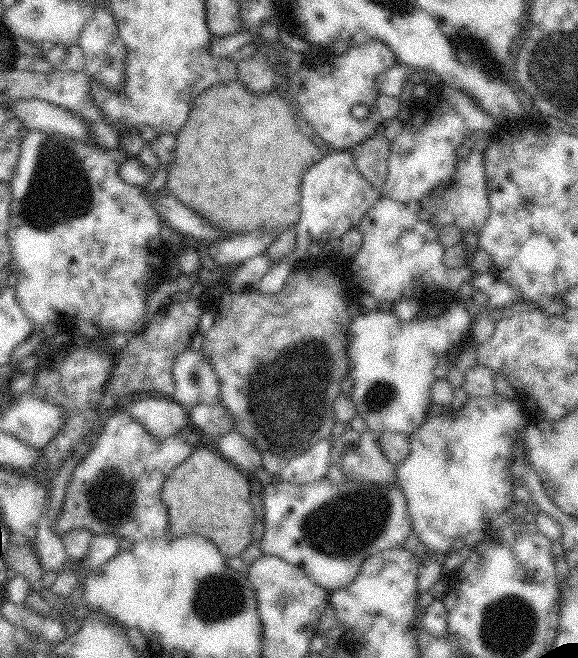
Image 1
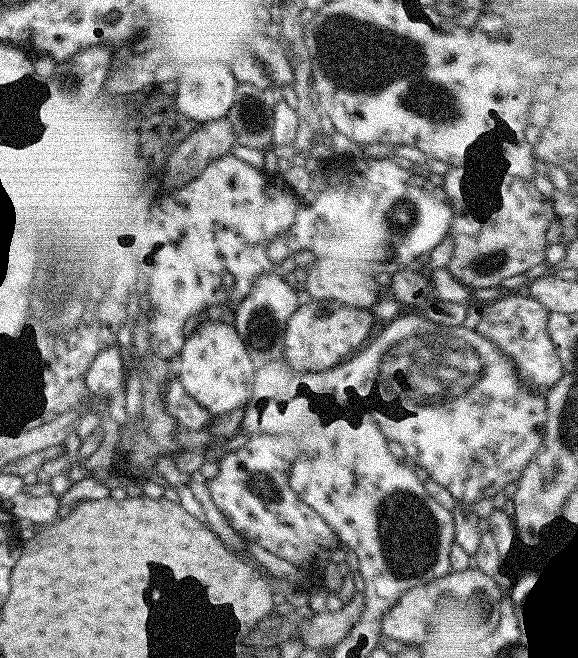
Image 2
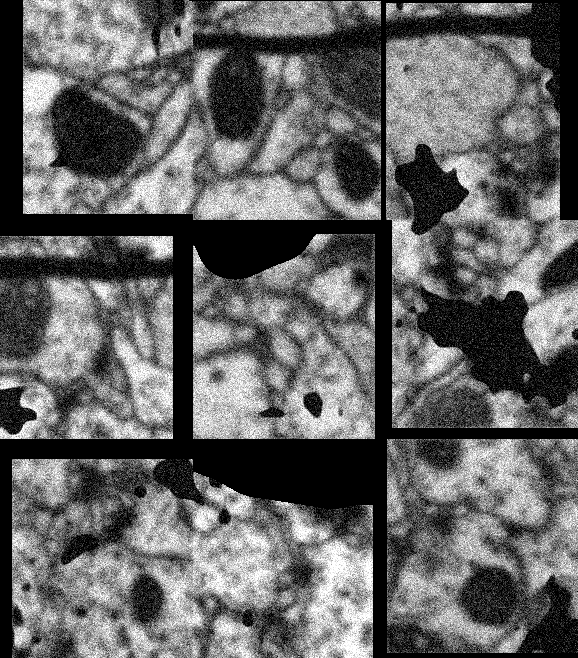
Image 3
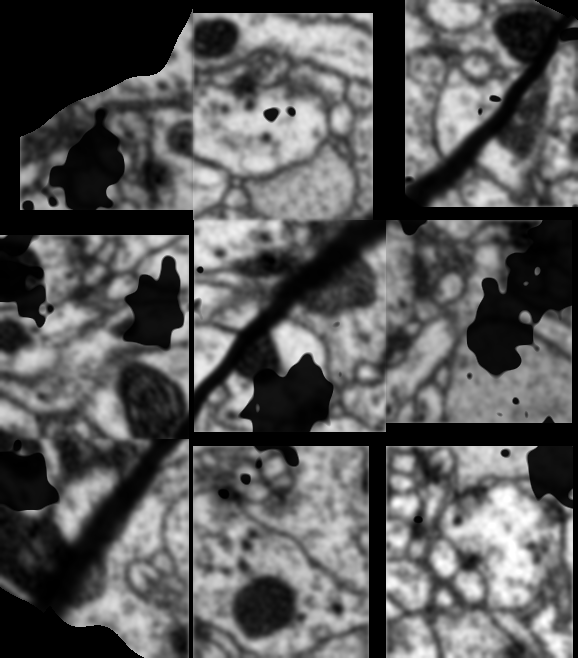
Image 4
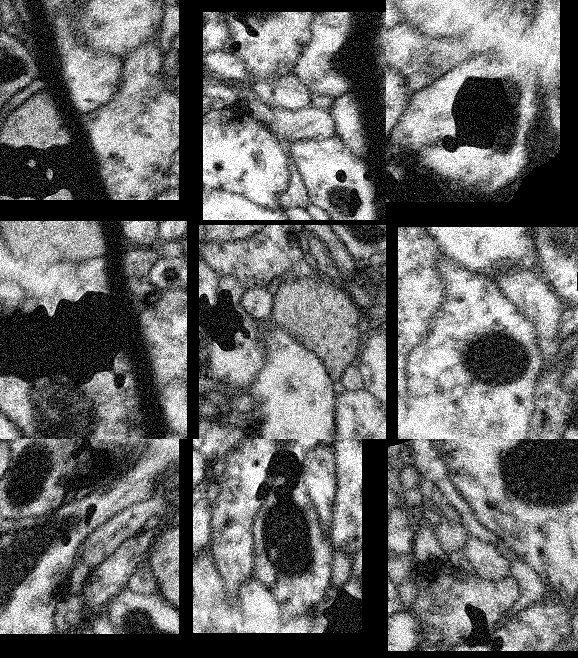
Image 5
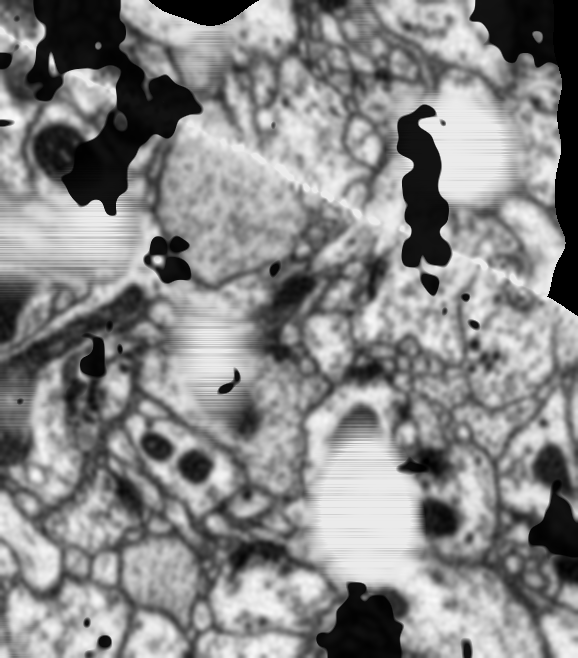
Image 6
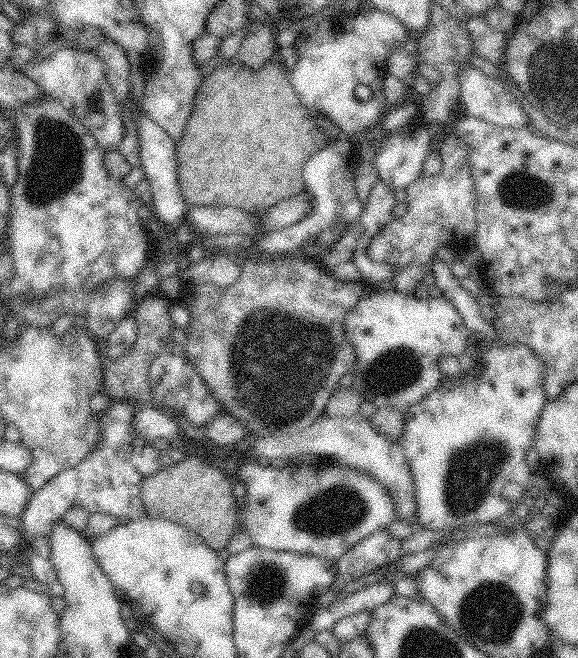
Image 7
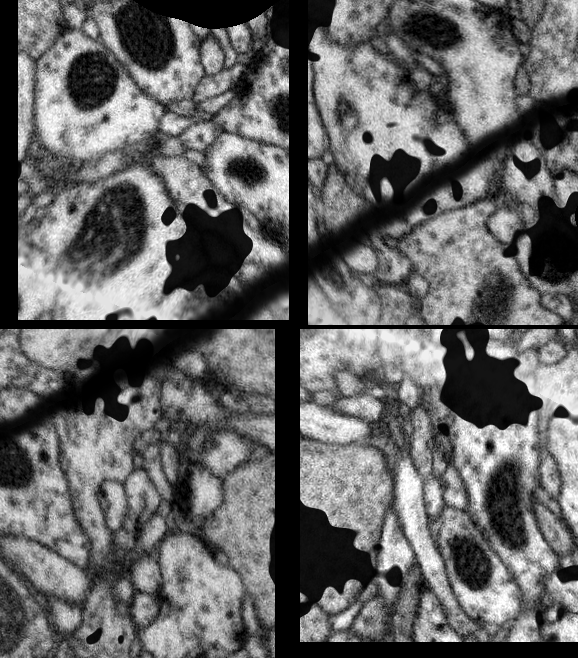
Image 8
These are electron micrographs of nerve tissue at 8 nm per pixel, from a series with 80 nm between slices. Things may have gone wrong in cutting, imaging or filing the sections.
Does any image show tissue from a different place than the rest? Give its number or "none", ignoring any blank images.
2

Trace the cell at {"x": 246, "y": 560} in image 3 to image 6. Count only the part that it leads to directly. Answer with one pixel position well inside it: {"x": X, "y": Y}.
{"x": 12, "y": 407}

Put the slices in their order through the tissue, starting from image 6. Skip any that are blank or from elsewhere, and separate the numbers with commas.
6, 5, 4, 8, 7, 3, 1

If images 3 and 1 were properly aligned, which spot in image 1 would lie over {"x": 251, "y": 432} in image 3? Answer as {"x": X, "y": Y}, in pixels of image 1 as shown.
{"x": 174, "y": 549}

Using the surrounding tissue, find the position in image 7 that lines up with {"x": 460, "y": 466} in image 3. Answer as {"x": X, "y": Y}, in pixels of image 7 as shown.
{"x": 482, "y": 461}

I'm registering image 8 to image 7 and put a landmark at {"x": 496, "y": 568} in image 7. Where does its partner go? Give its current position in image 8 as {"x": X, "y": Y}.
{"x": 84, "y": 126}

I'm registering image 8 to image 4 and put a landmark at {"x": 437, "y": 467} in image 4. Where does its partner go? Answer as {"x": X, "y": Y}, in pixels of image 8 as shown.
{"x": 191, "y": 494}

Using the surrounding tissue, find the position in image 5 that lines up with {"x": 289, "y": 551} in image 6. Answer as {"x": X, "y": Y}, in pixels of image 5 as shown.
{"x": 271, "y": 128}

